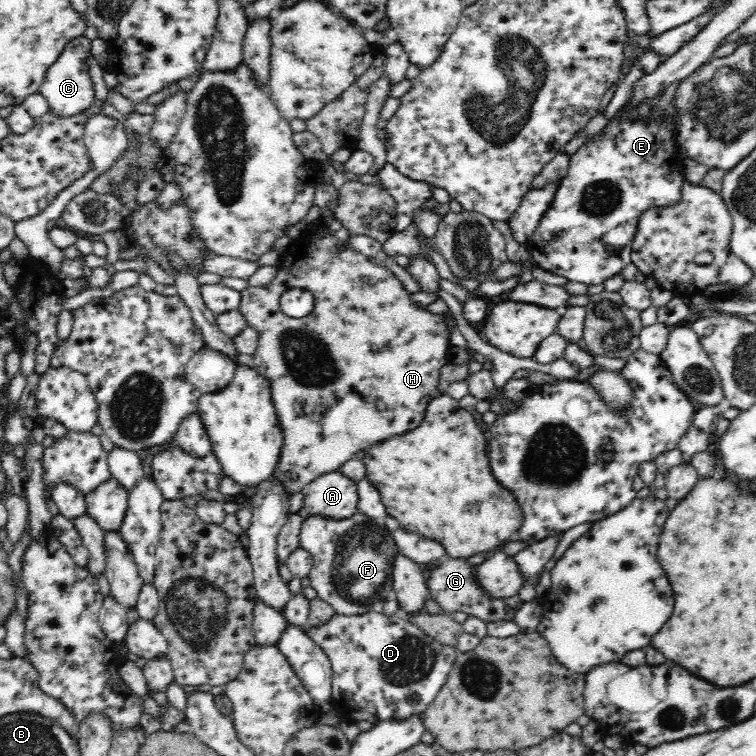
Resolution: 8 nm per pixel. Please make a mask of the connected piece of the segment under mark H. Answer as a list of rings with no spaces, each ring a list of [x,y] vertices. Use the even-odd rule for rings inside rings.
[[[310,228],[304,236],[295,242],[293,248],[282,255],[281,261],[277,265],[277,276],[270,288],[264,289],[249,285],[244,291],[239,292],[241,294],[239,311],[244,315],[248,325],[260,331],[258,348],[253,355],[248,357],[250,366],[256,369],[258,375],[269,382],[271,401],[276,409],[276,416],[283,434],[281,457],[270,479],[275,480],[285,490],[285,494],[290,497],[298,494],[298,492],[304,492],[305,486],[308,486],[313,479],[323,474],[336,472],[344,462],[355,458],[356,452],[364,451],[375,443],[382,442],[385,438],[404,434],[412,427],[418,426],[424,418],[428,402],[435,396],[442,394],[437,389],[435,380],[440,368],[449,364],[446,351],[452,344],[448,342],[447,328],[441,315],[428,313],[428,311],[421,309],[421,305],[414,303],[408,297],[409,292],[402,287],[402,283],[388,269],[382,269],[382,267],[368,261],[366,256],[349,247],[348,243],[347,249],[344,251],[336,249],[337,241],[334,234],[329,235],[326,229],[312,230]],[[294,287],[306,289],[314,295],[314,308],[308,316],[290,318],[284,314],[279,305],[282,293]]]

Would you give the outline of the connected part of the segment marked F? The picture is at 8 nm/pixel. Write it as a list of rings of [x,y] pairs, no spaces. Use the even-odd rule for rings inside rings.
[[[360,513],[346,520],[328,520],[321,516],[305,519],[300,530],[300,547],[312,553],[314,565],[309,576],[310,587],[316,590],[317,598],[330,605],[336,614],[345,616],[367,614],[379,608],[390,594],[390,579],[392,578],[392,561],[397,553],[393,533],[385,527],[385,516],[380,520],[372,520]]]

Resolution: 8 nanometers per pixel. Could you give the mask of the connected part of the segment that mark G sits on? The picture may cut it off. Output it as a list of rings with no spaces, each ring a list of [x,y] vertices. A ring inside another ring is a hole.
[[[446,556],[440,560],[440,565],[427,580],[430,596],[448,613],[461,612],[484,622],[500,622],[500,620],[514,621],[516,614],[523,606],[519,595],[508,598],[495,598],[487,594],[477,580],[477,566],[465,558]]]

